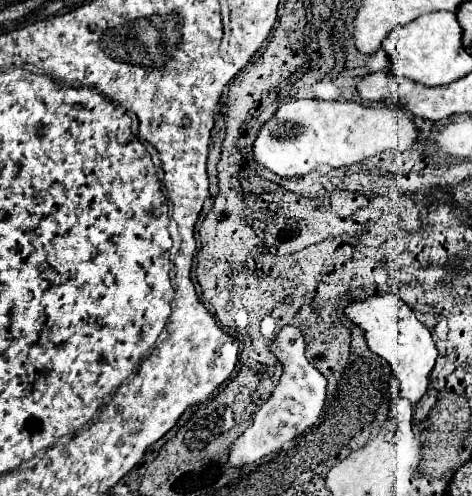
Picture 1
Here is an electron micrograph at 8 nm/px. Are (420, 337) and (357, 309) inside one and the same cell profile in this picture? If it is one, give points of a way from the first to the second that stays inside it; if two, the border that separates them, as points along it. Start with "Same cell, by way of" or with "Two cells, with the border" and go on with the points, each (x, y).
Same cell, by way of (424, 341), (401, 350)

